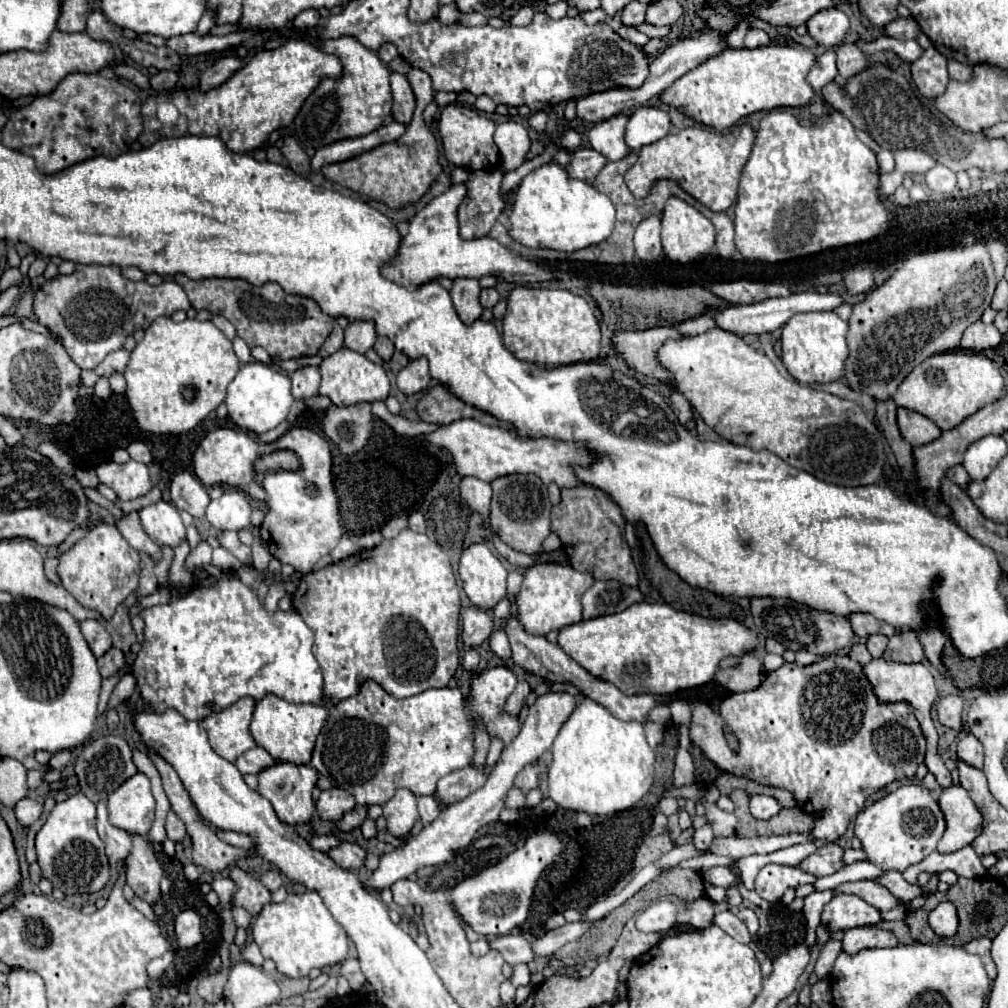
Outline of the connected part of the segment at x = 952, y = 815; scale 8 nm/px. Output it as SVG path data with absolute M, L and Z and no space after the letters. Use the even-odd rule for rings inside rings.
M962 786L944 788L938 804L946 816L946 832L938 842L938 852L956 852L978 838L982 832L982 814Z

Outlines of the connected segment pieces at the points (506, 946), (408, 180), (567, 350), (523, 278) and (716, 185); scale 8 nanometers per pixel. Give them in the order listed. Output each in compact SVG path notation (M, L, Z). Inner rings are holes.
M512 932L506 936L498 936L498 938L492 938L488 944L490 944L490 948L498 950L510 966L534 960L534 952L530 948L530 942L522 934Z
M412 68L406 76L416 94L414 118L412 118L406 134L396 142L382 144L382 146L378 146L370 152L364 152L352 160L344 160L342 164L330 164L330 166L322 168L322 174L328 180L342 182L344 188L350 188L356 194L362 194L362 196L368 196L374 200L382 200L392 210L402 210L404 206L418 202L430 190L434 180L442 174L442 166L438 162L438 140L436 140L432 128L422 118L426 104L434 98L432 80L424 70L418 70L418 68Z
M516 286L508 296L502 338L504 346L518 360L540 366L558 366L598 358L602 330L594 314L594 304L588 298L562 288Z
M456 184L448 192L434 198L426 208L422 208L414 220L410 222L408 236L402 238L402 246L398 248L398 258L390 262L390 266L382 266L382 276L398 282L412 290L414 286L422 286L422 282L432 282L438 278L482 278L482 276L502 276L508 282L528 284L528 282L548 282L554 274L540 264L516 256L506 250L496 240L482 236L464 240L458 234L458 206L466 196L466 186Z
M744 124L744 146L740 144L738 128L730 130L728 134L712 132L704 126L692 126L672 132L666 138L640 150L638 162L626 174L626 184L636 198L644 198L656 180L674 178L688 194L698 198L704 206L714 212L724 212L730 204L736 202L740 174L752 152L754 138L756 134L750 124Z

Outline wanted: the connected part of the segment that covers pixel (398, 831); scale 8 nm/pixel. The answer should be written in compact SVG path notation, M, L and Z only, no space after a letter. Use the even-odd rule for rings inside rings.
M400 788L382 808L392 836L406 836L418 820L416 796L406 788Z

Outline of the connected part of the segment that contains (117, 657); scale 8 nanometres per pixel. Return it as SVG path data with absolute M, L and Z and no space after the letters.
M110 648L102 658L98 658L98 668L102 678L108 678L112 674L116 674L122 666L124 666L124 652L118 648Z

